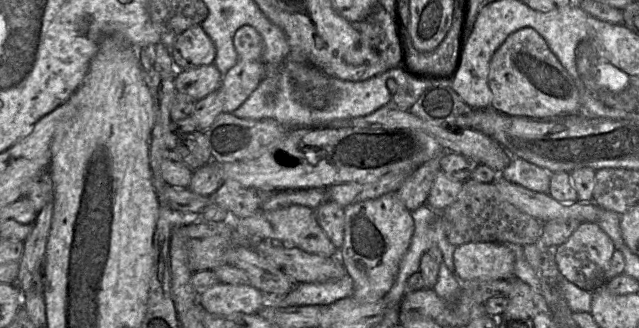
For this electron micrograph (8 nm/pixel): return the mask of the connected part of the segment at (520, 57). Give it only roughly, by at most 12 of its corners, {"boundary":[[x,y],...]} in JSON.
{"boundary":[[533,28],[490,61],[491,107],[546,119],[581,110]]}

